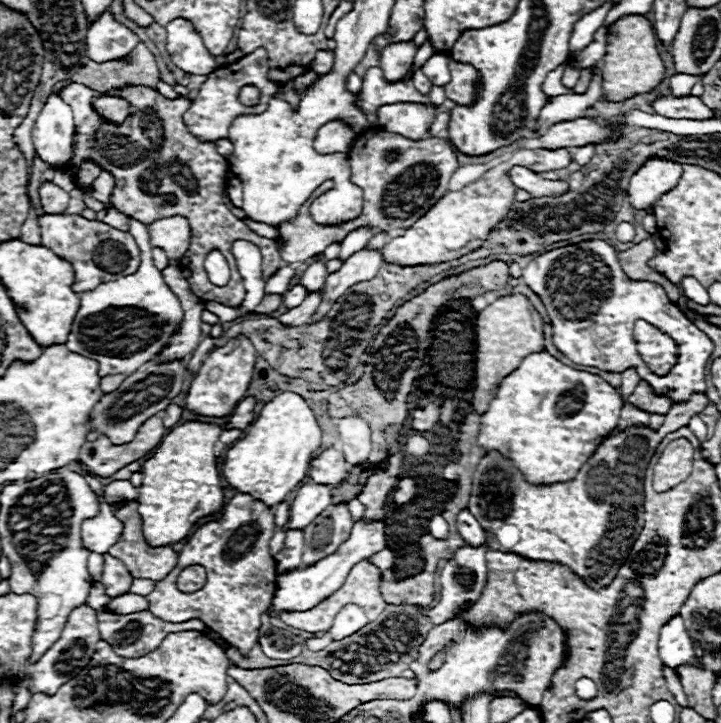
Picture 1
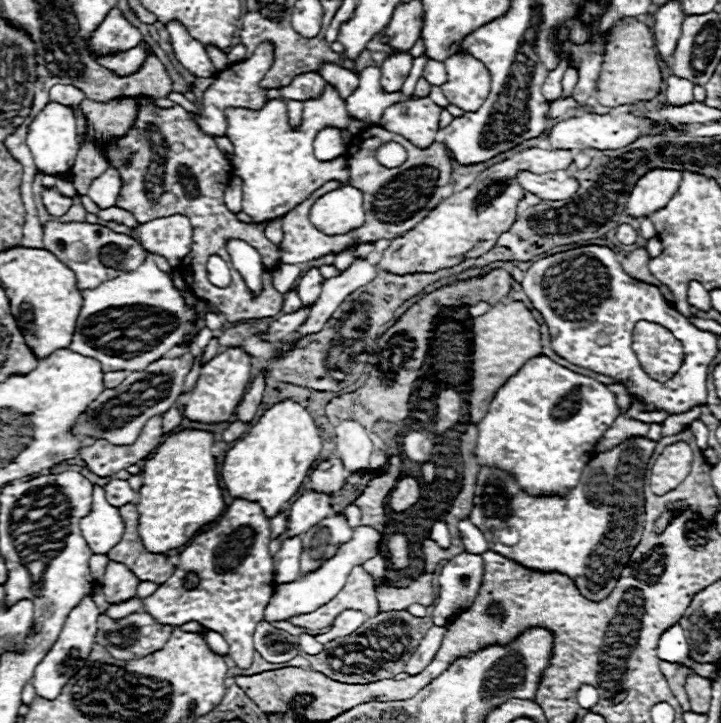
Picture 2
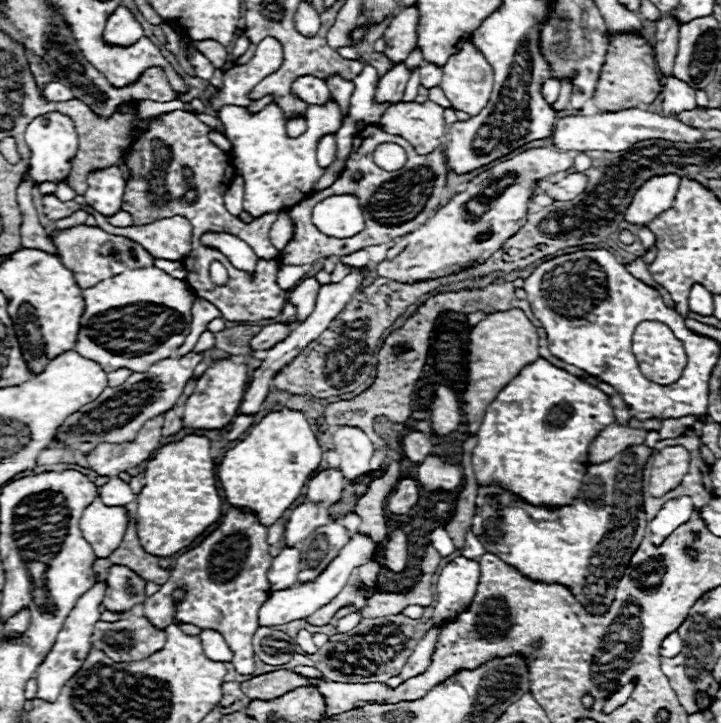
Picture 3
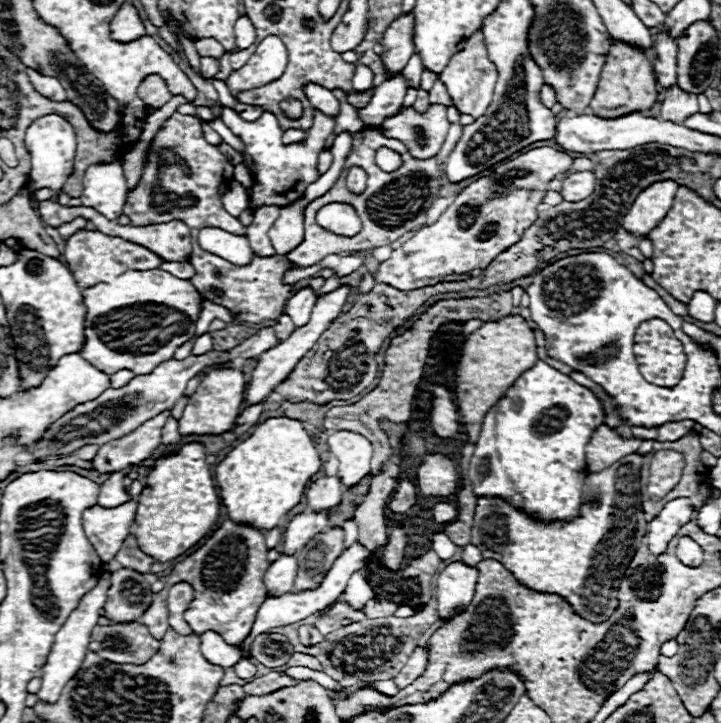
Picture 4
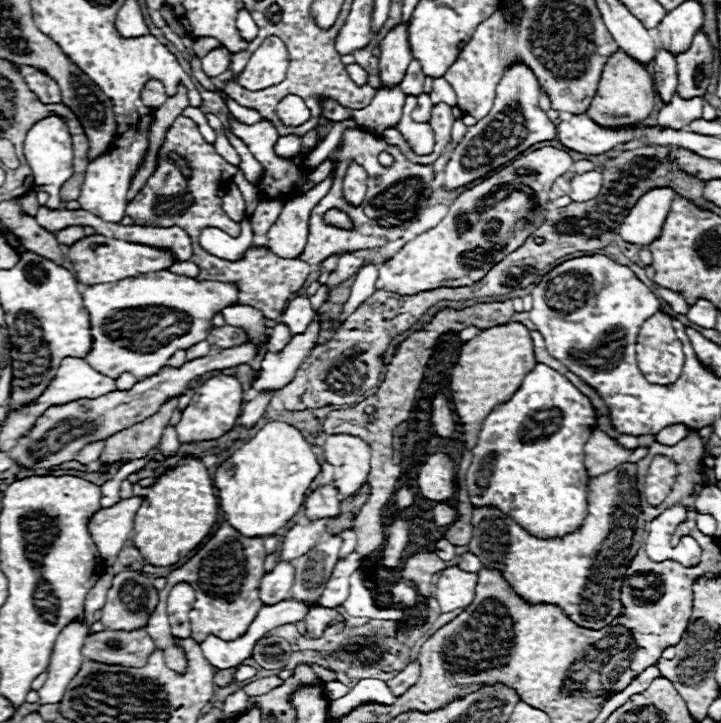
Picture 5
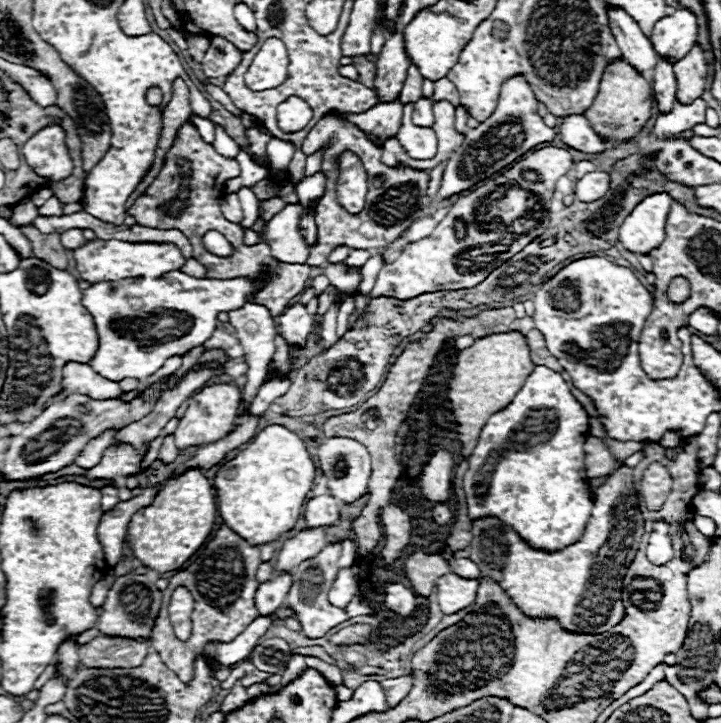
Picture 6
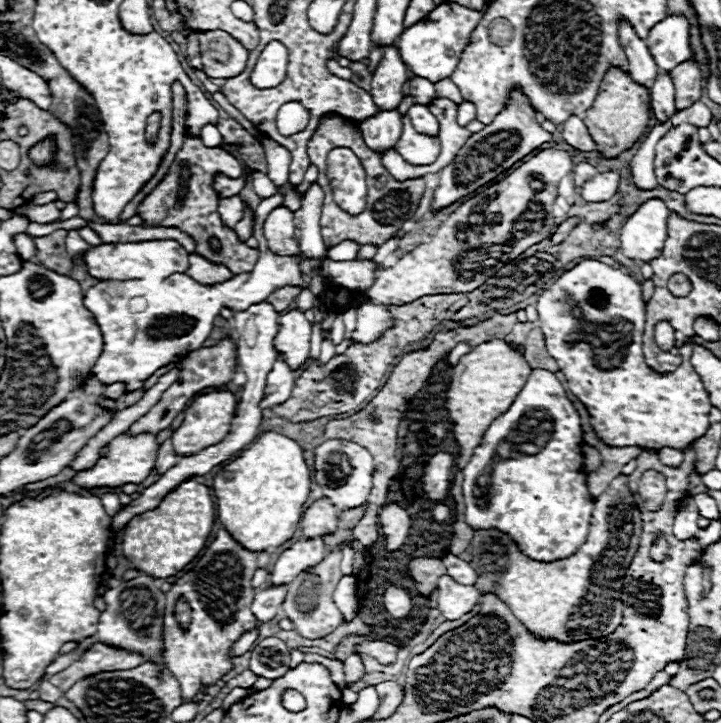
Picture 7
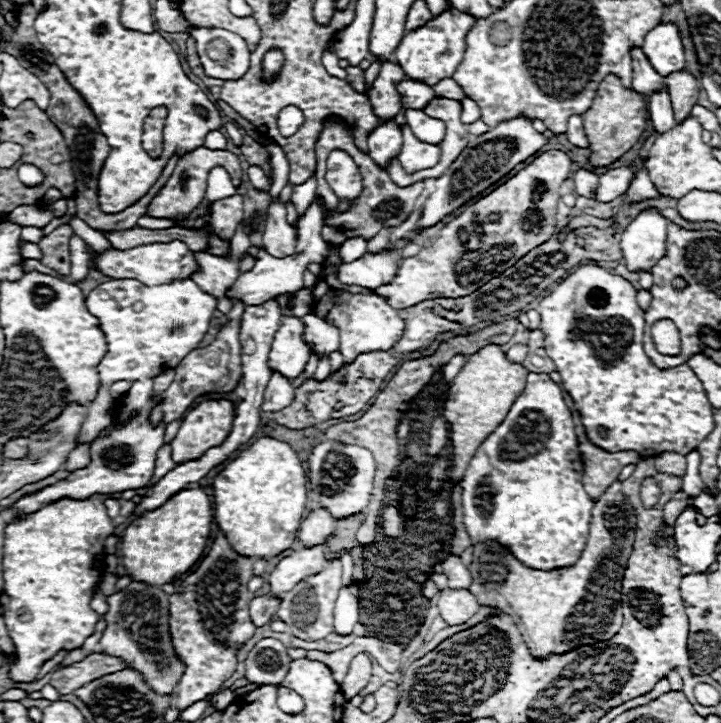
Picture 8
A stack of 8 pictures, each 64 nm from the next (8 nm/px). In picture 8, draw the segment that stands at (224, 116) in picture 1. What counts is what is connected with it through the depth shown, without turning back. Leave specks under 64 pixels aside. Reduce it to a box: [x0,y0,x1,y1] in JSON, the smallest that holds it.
[264,50,282,72]

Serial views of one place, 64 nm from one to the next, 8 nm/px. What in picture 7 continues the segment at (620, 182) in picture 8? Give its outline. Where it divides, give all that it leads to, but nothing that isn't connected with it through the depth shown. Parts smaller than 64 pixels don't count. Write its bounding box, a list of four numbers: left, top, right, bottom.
[580,170,620,202]

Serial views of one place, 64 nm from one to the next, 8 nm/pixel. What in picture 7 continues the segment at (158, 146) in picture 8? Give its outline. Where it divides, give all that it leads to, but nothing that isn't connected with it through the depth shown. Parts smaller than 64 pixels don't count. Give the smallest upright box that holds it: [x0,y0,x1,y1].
[146,112,160,144]

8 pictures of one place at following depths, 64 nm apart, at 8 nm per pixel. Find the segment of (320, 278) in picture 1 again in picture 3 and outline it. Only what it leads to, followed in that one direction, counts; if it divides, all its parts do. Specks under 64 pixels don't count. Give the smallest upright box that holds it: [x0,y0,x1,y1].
[290,276,320,322]

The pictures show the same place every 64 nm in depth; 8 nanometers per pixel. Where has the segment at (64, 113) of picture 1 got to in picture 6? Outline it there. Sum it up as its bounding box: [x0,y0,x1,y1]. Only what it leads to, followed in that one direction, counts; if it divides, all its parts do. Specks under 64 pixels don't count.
[22,126,74,216]

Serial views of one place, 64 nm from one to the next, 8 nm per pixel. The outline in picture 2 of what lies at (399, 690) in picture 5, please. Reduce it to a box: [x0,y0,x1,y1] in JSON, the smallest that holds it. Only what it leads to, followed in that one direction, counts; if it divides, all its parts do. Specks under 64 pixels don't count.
[406,626,446,676]

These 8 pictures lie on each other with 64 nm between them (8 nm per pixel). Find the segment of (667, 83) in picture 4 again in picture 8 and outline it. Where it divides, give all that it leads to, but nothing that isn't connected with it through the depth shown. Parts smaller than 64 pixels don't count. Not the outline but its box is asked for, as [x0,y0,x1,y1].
[648,92,676,134]

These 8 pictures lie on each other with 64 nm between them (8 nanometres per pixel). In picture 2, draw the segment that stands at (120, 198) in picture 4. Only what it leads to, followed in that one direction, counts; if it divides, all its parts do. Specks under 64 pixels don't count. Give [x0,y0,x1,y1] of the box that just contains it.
[88,168,122,210]

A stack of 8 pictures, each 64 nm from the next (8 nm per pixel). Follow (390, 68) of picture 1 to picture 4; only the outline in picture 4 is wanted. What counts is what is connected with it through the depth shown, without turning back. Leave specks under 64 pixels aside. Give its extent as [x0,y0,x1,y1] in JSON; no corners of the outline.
[358,74,406,130]

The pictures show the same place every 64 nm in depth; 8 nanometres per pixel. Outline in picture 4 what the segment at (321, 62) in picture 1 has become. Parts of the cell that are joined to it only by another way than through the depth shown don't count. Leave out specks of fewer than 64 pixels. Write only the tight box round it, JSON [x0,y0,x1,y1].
[324,90,364,148]

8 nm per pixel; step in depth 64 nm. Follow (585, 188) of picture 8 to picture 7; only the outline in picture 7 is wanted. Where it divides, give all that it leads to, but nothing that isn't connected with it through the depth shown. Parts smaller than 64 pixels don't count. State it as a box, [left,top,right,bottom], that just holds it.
[572,162,598,188]

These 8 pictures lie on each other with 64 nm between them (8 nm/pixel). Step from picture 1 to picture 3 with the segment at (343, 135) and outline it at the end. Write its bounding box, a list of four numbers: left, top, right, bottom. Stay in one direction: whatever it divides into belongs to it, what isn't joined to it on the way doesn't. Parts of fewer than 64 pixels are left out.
[316,134,336,168]

